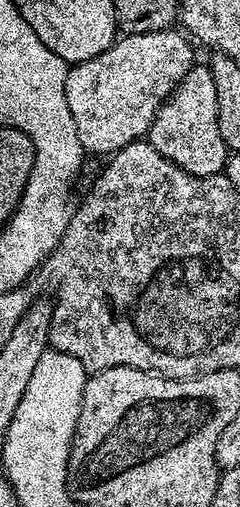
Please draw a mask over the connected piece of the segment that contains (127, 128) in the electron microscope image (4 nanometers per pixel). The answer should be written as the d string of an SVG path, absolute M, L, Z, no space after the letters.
M172 27L159 33L122 36L95 59L70 68L65 84L67 107L71 107L71 119L75 119L75 131L79 131L79 143L86 154L112 155L148 134L161 106L195 64L190 38L176 31Z

